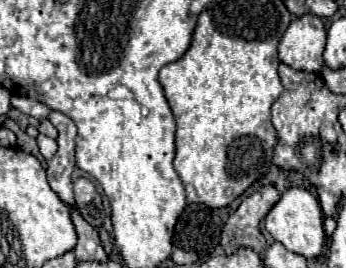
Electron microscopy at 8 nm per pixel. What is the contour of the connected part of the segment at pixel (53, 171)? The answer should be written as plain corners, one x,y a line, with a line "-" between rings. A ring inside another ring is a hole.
51,111
49,121
55,125
55,129
59,131
57,137
57,153
49,159
49,167
47,167
47,181
51,185
51,189
61,197
63,203
73,205
73,183
71,183
71,173
75,169
75,137
77,137
77,127
73,125
73,121
59,113
59,111

